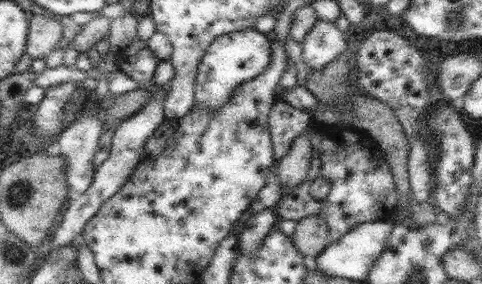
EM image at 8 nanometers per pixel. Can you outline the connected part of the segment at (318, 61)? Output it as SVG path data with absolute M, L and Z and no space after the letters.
M317 19L302 45L303 59L312 70L325 68L347 47L343 32L337 24L324 19Z

